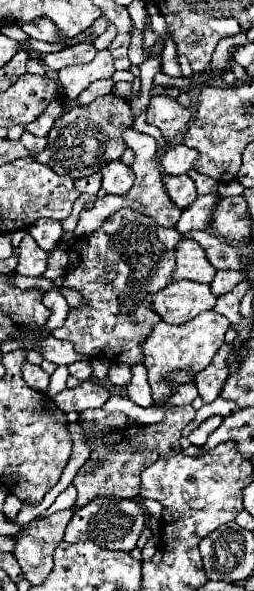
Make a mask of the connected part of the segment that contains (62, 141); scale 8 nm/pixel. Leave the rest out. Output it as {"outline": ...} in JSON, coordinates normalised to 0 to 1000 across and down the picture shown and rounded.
{"outline":[[[453,159],[398,162],[366,169],[350,179],[287,179],[232,203],[217,203],[185,237],[185,250],[146,264],[146,274],[185,277],[232,294],[272,301],[327,301],[390,291],[406,277],[437,271],[469,271],[484,254],[500,250],[476,223],[516,210],[516,183],[508,173],[461,166]]]}

